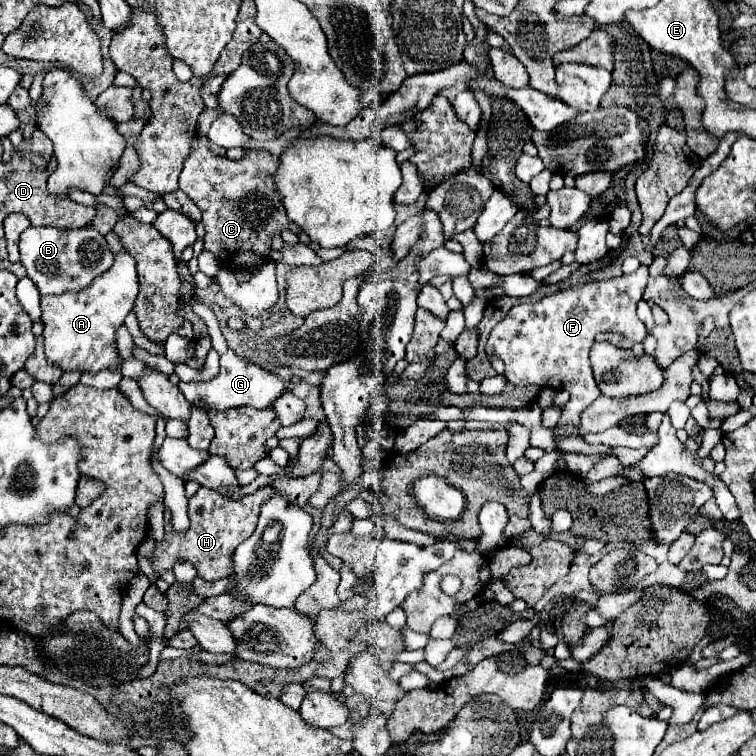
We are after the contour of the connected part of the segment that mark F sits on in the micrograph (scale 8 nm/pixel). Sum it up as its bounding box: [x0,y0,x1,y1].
[486,267,658,451]

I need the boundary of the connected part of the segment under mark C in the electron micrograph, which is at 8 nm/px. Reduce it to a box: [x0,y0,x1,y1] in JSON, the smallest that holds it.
[180,135,302,271]

